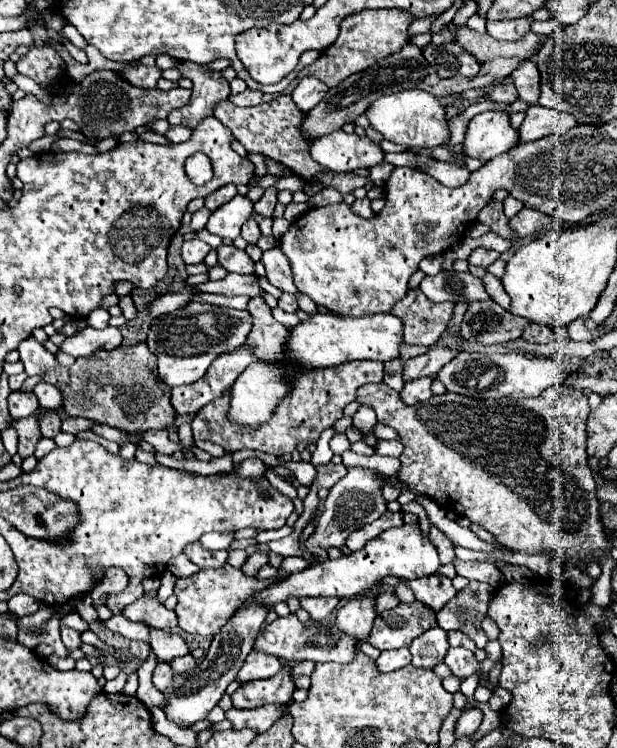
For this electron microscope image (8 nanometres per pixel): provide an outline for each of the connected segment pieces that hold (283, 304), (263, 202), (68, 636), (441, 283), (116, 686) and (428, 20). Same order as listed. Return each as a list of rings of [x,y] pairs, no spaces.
[[[282,292],[282,296],[278,298],[278,306],[286,312],[296,312],[298,306],[296,306],[296,296],[294,294],[288,294],[288,292]]]
[[[272,186],[272,188],[266,188],[266,192],[264,192],[264,196],[254,204],[254,210],[258,212],[258,214],[262,214],[262,216],[272,216],[272,212],[274,212],[274,206],[276,206],[276,196],[278,196],[278,190]]]
[[[62,626],[60,628],[60,634],[62,634],[62,642],[68,650],[76,650],[82,646],[82,640],[80,640],[80,632],[78,630],[72,630],[68,626]]]
[[[440,272],[436,276],[424,276],[420,290],[430,302],[482,302],[492,300],[480,278],[470,272]]]
[[[121,671],[115,679],[106,682],[103,690],[108,693],[120,693],[127,682],[127,678],[128,675]]]
[[[438,14],[414,20],[412,26],[410,26],[410,36],[414,36],[414,34],[422,34],[422,32],[430,32],[430,28],[432,28],[432,24],[434,24],[436,20],[438,20]]]

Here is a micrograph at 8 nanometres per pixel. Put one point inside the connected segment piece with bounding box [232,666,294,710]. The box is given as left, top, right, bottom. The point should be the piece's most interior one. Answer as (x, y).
(277, 690)

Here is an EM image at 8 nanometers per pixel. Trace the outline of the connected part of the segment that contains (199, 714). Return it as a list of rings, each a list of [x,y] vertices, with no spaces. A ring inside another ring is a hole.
[[[252,606],[252,610],[240,610],[240,614],[234,614],[228,620],[228,624],[214,636],[202,662],[198,662],[192,668],[192,672],[174,676],[172,688],[164,692],[168,700],[168,710],[166,710],[168,720],[186,728],[192,722],[206,718],[206,714],[218,704],[218,700],[226,692],[226,686],[238,676],[240,668],[244,666],[246,656],[252,652],[252,642],[256,640],[256,634],[264,624],[266,614],[268,610],[260,610],[260,606]]]

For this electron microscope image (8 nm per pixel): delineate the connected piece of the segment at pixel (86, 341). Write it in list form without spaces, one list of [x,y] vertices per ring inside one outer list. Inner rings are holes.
[[[86,326],[84,330],[66,338],[60,344],[60,352],[80,358],[80,356],[94,354],[96,350],[112,350],[112,348],[120,346],[120,342],[122,342],[122,334],[112,326],[108,326],[104,330],[96,330],[96,328]]]

